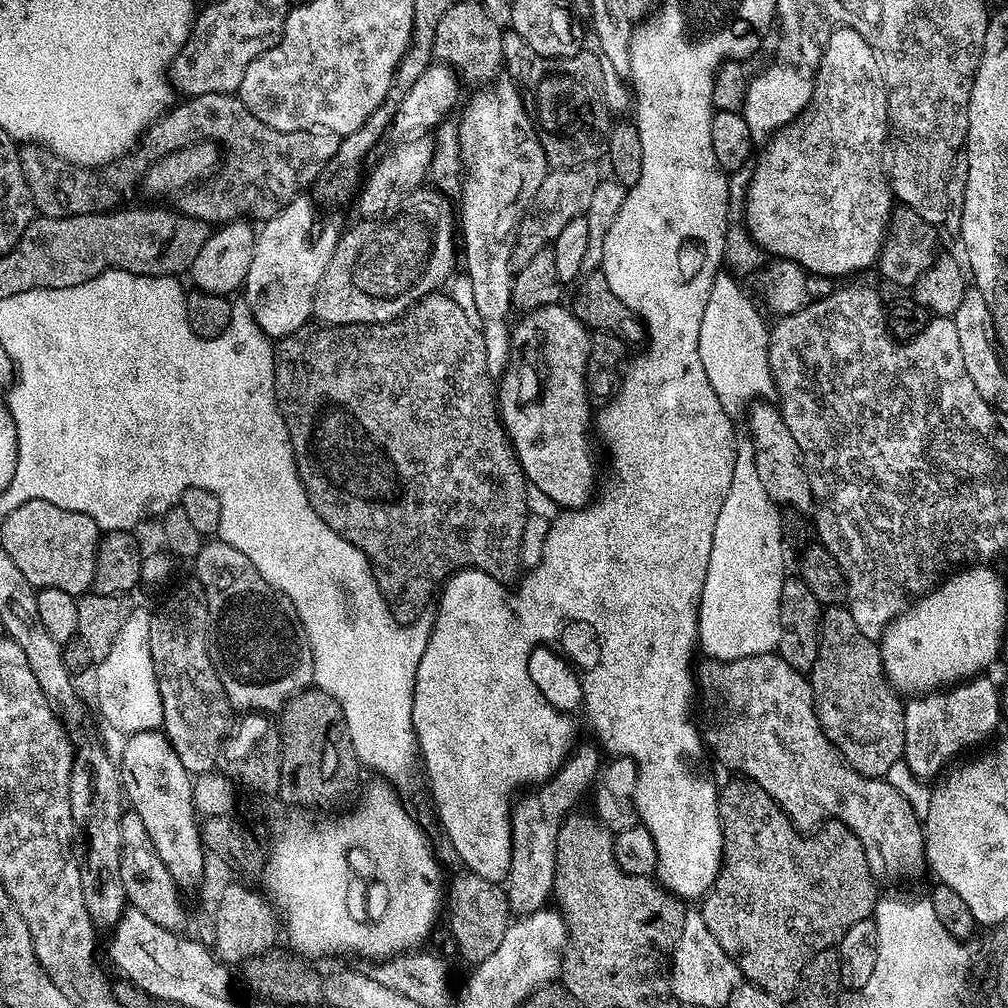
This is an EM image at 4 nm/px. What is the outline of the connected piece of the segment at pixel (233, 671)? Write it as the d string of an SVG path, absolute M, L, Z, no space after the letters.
M209 539L200 547L200 552L194 558L195 564L195 579L204 587L208 599L208 619L214 622L210 632L212 664L226 690L229 704L241 713L279 713L291 696L299 696L313 683L312 651L304 627L300 625L296 607L290 598L274 590L274 586L270 586L270 582L258 574L254 562L250 562L242 550L234 550L234 546L224 540Z

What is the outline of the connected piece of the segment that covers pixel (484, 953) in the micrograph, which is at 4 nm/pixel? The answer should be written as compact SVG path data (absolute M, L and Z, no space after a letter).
M473 872L462 874L449 881L446 890L446 912L450 914L450 930L461 956L469 964L477 964L498 950L510 923L507 893L495 881L479 878Z

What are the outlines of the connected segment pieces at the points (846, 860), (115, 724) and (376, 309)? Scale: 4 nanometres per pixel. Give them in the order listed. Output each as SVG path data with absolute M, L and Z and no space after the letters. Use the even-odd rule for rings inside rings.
M732 778L732 781L725 788L723 785L719 789L716 805L718 806L720 830L723 836L723 859L720 872L716 875L716 881L702 897L704 921L706 926L710 926L710 934L714 934L718 946L722 946L722 950L726 950L732 955L732 959L740 967L741 977L747 983L757 984L762 990L766 990L772 996L777 996L782 1001L791 1001L796 994L796 984L800 980L800 971L806 966L806 962L810 962L810 958L814 958L814 954L818 954L822 950L836 948L841 938L846 934L846 930L850 930L850 926L854 926L854 922L862 922L875 913L878 899L878 893L876 893L877 877L872 875L870 866L866 862L866 854L862 850L862 842L858 842L854 830L850 830L840 820L828 818L815 830L801 834L794 827L792 821L788 819L786 813L751 780Z
M133 607L126 622L122 622L122 630L118 630L118 638L114 638L114 646L110 646L110 654L95 665L96 704L105 722L123 734L154 732L164 723L154 658L150 654L149 615L147 607Z
M421 186L415 192L409 192L403 196L397 204L390 206L390 210L386 210L380 216L364 218L359 221L361 224L353 226L349 232L345 231L337 242L336 250L320 278L320 282L313 296L313 317L319 323L326 326L336 327L342 324L387 324L390 320L395 320L404 315L409 308L418 300L424 299L425 296L431 296L433 292L441 287L440 283L448 276L448 267L452 264L452 232L454 236L454 220L448 217L448 208L428 189L428 186Z

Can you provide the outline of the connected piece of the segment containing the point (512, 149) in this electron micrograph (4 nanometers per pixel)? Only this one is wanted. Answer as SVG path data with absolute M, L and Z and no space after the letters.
M497 79L473 91L476 93L469 98L458 119L460 158L463 171L468 171L460 188L460 220L458 216L458 232L464 235L463 271L470 282L470 290L474 290L475 319L480 323L486 370L492 378L503 376L512 341L507 320L508 312L513 311L512 251L516 245L516 231L520 228L520 219L532 207L538 186L542 186L550 171L521 89L515 79L507 79Z

